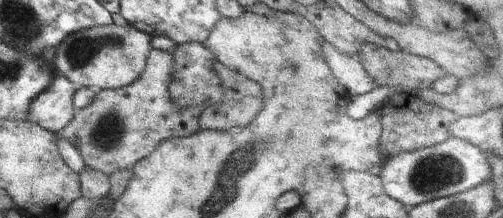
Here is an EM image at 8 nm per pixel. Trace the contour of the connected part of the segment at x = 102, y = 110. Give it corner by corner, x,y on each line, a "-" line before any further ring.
152,49
148,52
146,63
139,78
129,85
121,88
97,90
93,102
77,110
73,120
57,134
62,139
67,139
83,157
84,163
90,169
106,174
108,177
117,171
131,171
133,165
139,160
149,156
164,140
188,137
200,130
198,118
207,106
201,105
178,110
176,104
169,96
169,79
173,70
173,57
169,51

